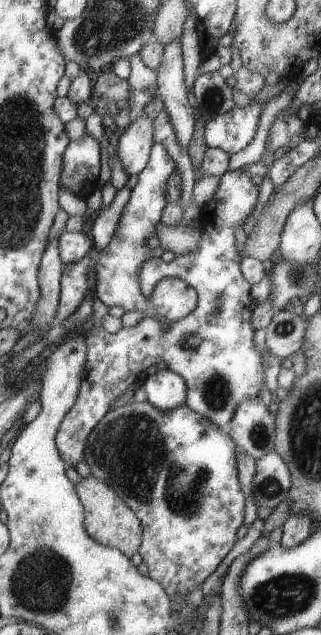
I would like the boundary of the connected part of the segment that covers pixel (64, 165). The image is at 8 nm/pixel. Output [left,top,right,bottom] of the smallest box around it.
[59,133,100,199]

